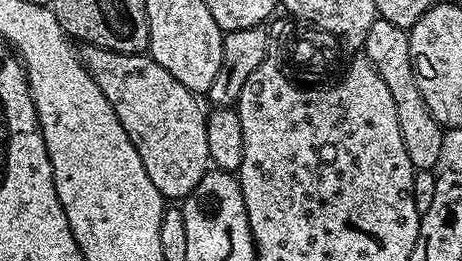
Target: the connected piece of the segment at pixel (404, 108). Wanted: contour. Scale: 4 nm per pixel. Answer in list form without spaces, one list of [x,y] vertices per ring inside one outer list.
[[[377,16],[376,21],[370,23],[370,31],[366,31],[362,53],[370,59],[374,71],[382,75],[386,88],[394,98],[394,108],[398,111],[398,127],[402,131],[402,143],[406,143],[406,155],[410,155],[410,163],[417,171],[435,170],[440,165],[439,156],[445,130],[434,119],[430,107],[426,107],[422,91],[418,91],[418,79],[410,59],[408,30]]]

